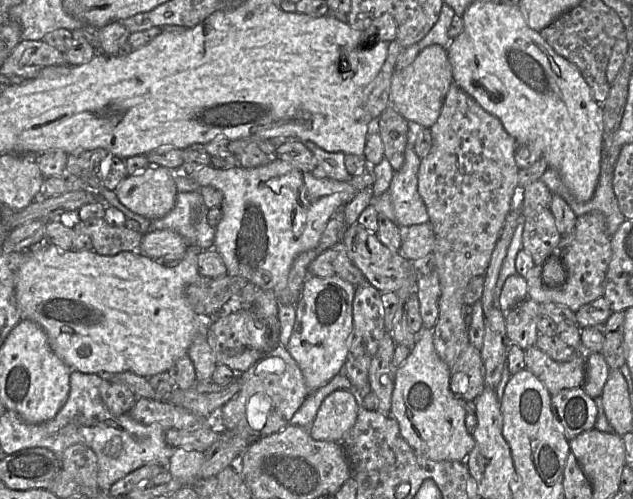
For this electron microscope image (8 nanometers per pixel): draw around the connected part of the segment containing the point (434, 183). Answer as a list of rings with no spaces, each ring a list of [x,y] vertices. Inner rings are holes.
[[[452,83],[443,102],[443,106],[437,121],[430,127],[432,135],[432,146],[428,155],[421,159],[418,170],[418,192],[426,206],[429,223],[431,224],[435,234],[435,246],[433,251],[423,259],[412,261],[415,264],[419,274],[430,274],[436,272],[440,282],[441,296],[439,301],[439,316],[433,329],[434,334],[434,347],[439,357],[452,368],[458,360],[463,350],[470,344],[469,343],[469,328],[465,324],[463,317],[464,294],[470,280],[477,276],[484,276],[489,266],[492,252],[495,248],[503,225],[505,223],[507,214],[512,209],[512,204],[516,200],[516,195],[519,193],[518,187],[518,173],[519,168],[515,162],[515,150],[517,143],[502,126],[501,122],[492,114],[485,111],[471,96],[465,93],[455,83]]]

